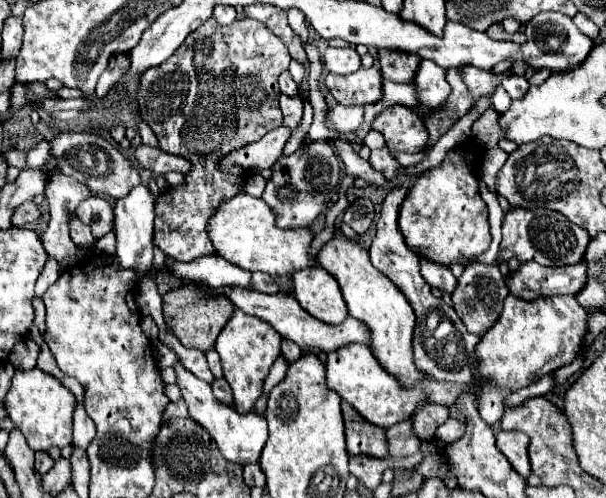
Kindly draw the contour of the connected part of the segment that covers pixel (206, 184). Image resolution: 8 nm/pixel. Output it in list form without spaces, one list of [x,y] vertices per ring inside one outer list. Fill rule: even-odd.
[[[244,18],[220,28],[214,20],[206,20],[198,30],[188,34],[182,46],[166,62],[142,74],[138,84],[140,116],[152,128],[158,138],[158,146],[164,152],[182,156],[192,164],[190,174],[186,174],[186,184],[168,188],[156,202],[154,246],[160,248],[168,260],[192,262],[200,256],[214,254],[214,246],[206,234],[210,214],[214,214],[222,202],[238,194],[248,178],[248,170],[242,166],[222,170],[220,160],[228,156],[228,152],[260,140],[264,134],[282,124],[282,112],[278,106],[278,76],[288,68],[288,62],[290,56],[284,42],[274,36],[262,22]]]

